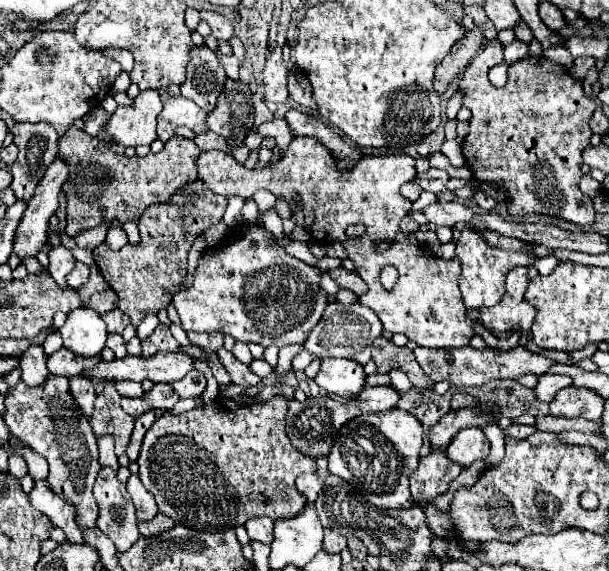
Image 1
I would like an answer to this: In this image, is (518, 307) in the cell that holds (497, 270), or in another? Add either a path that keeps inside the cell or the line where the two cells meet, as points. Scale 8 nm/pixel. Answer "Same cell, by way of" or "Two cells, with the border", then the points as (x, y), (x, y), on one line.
Two cells, with the border (478, 309), (493, 307), (501, 302), (506, 292), (506, 277), (508, 273), (517, 266), (527, 267)

